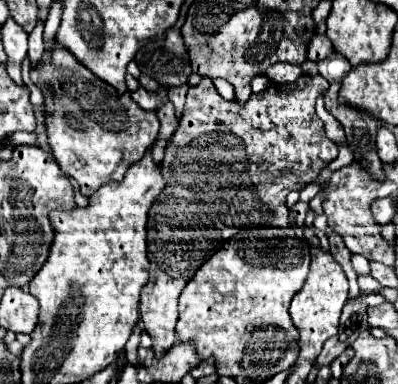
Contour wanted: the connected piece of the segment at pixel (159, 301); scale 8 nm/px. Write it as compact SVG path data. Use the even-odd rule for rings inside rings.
M299 76L291 84L271 84L259 94L251 94L245 106L225 100L209 78L203 78L197 86L189 88L187 104L181 116L181 126L169 140L163 158L165 190L153 202L147 222L147 250L151 262L151 276L141 290L141 320L147 334L153 338L153 350L157 356L169 350L177 342L177 298L185 284L193 278L199 266L203 266L231 236L245 228L255 226L287 226L285 196L313 182L321 168L337 158L339 146L325 136L323 122L315 114L315 100L323 96L329 82L317 76Z

